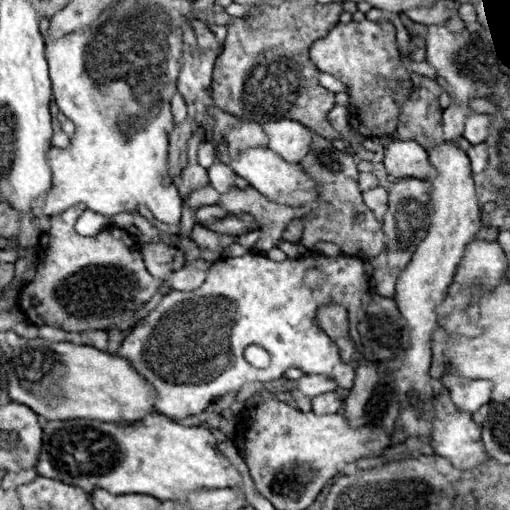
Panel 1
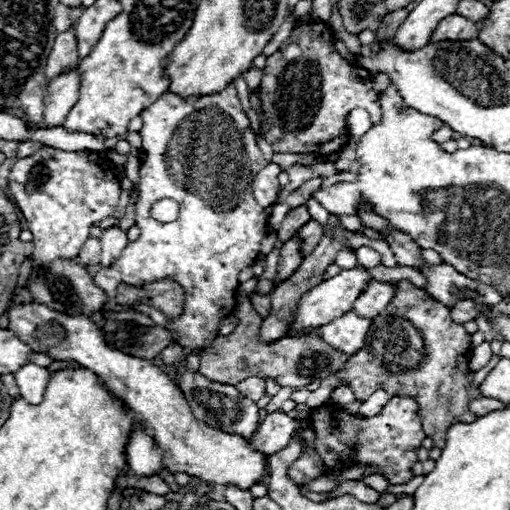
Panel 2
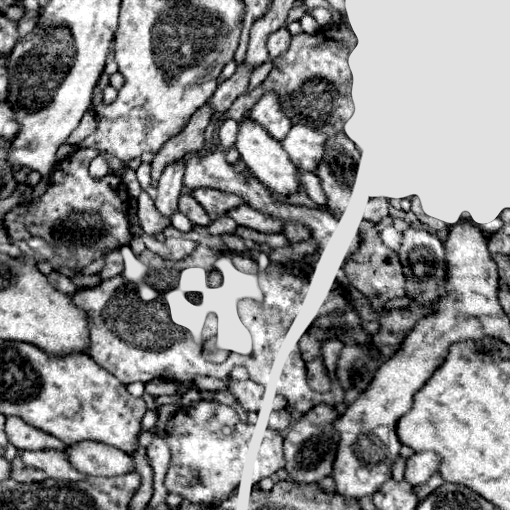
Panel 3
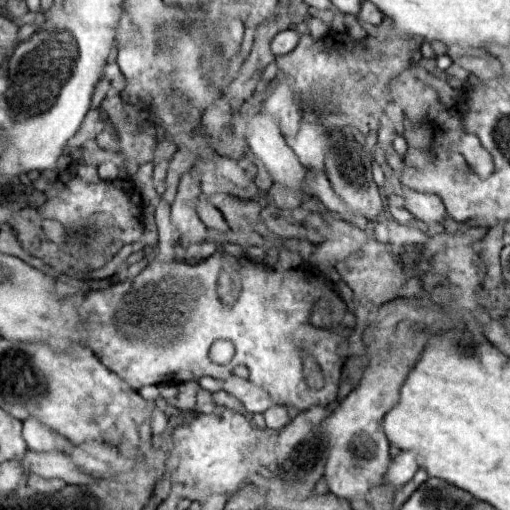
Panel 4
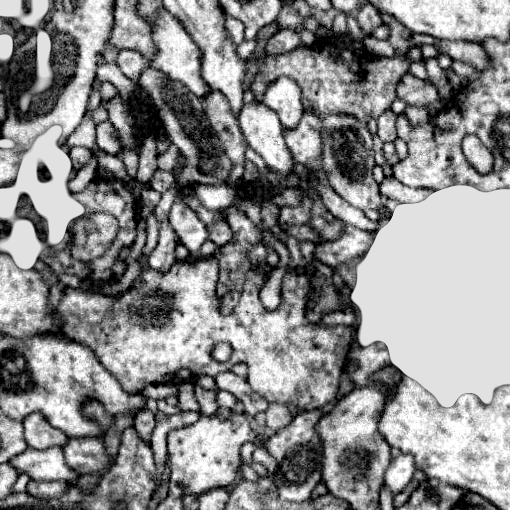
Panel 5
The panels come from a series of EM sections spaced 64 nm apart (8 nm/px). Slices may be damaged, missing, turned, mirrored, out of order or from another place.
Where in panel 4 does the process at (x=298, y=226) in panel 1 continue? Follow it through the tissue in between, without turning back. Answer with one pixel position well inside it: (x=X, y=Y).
(x=315, y=233)

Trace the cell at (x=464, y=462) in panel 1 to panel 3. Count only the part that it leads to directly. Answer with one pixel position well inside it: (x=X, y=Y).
(x=396, y=499)

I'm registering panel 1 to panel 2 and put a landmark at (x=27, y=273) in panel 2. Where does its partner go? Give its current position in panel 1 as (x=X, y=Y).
(x=374, y=450)

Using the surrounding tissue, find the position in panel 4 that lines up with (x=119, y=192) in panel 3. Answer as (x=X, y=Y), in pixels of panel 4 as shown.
(x=133, y=197)

